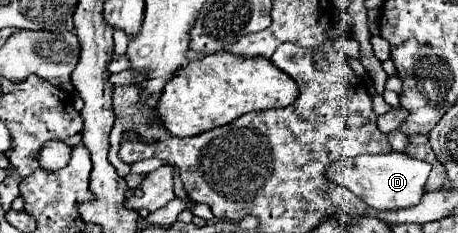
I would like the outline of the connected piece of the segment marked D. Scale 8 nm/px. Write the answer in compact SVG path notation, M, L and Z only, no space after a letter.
M382 153L382 155L360 155L352 159L338 159L326 169L326 179L346 187L358 199L362 199L368 207L378 211L404 209L416 205L424 195L424 183L430 175L432 165L426 161L418 161L408 157L406 153Z

